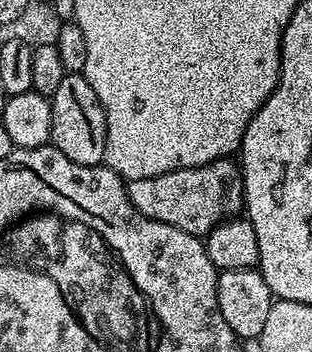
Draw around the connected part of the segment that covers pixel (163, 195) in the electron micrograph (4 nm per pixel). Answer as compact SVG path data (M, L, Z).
M232 157L216 159L201 167L172 169L170 173L162 173L161 175L132 177L127 180L126 186L130 201L134 205L134 209L138 209L138 213L142 213L154 221L174 225L178 229L197 237L207 236L209 231L214 230L224 220L237 218L245 210L244 175L240 171L239 162Z

